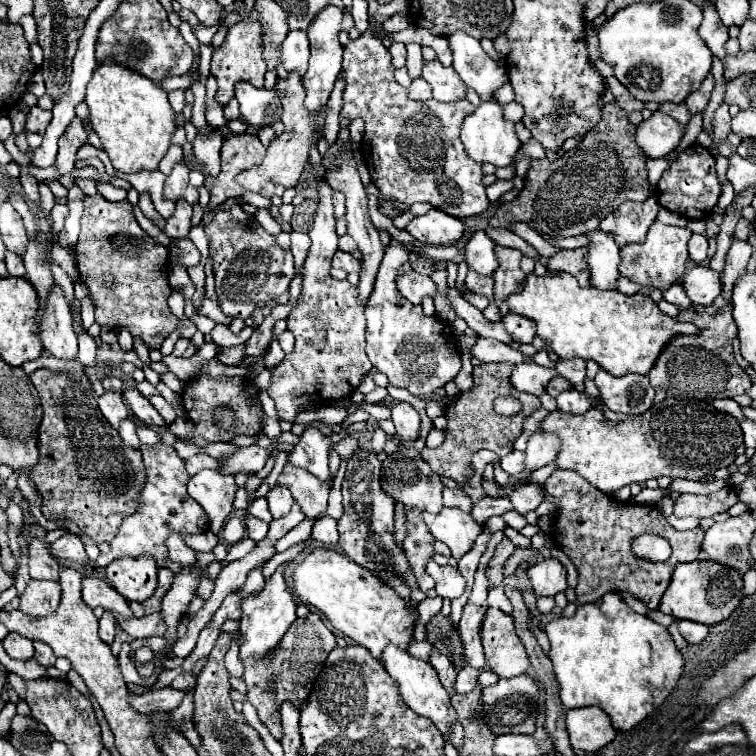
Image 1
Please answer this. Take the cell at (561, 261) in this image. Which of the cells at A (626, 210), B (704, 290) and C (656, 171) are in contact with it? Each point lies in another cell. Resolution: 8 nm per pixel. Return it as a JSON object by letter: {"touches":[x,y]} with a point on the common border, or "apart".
{"A":"apart","B":"apart","C":"apart"}

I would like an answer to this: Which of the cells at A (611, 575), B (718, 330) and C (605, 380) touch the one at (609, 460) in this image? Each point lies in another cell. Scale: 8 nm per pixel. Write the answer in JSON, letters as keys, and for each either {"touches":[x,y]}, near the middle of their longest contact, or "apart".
{"A":{"touches":[585,479]},"B":{"touches":[689,396]},"C":{"touches":[644,412]}}

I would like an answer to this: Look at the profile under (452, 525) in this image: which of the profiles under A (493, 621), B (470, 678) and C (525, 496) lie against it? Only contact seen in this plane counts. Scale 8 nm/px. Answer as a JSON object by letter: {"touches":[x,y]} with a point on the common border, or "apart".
{"A":"apart","B":"apart","C":"apart"}

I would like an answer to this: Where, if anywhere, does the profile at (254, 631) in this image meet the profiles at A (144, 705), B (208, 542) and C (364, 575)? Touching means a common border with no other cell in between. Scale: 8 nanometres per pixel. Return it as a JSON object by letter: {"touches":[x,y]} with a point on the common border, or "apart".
{"A":"apart","B":"apart","C":{"touches":[295,596]}}

